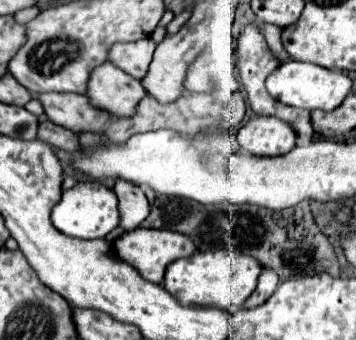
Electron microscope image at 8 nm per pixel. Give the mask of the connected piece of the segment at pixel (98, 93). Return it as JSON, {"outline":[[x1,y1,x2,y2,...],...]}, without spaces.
{"outline":[[104,63,92,71,86,95,94,107,110,111,116,117,130,117,144,95,144,87,140,87,140,79,132,79,120,67]]}

